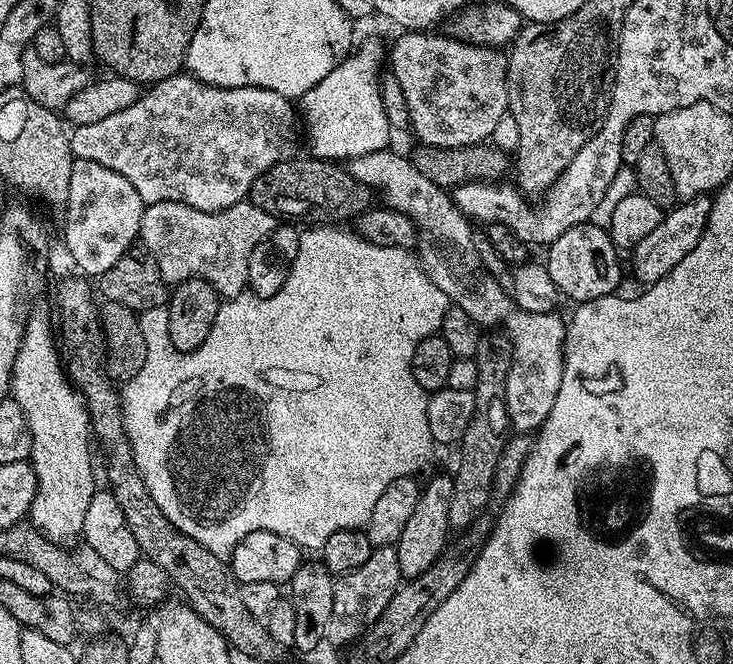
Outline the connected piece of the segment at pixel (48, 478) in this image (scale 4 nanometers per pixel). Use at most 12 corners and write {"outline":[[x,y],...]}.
{"outline":[[44,312],[24,322],[10,398],[30,426],[30,522],[81,539],[90,417]]}

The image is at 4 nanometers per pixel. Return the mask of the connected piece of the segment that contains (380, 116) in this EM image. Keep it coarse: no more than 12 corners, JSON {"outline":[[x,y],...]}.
{"outline":[[360,45],[299,97],[315,159],[389,147],[386,48]]}

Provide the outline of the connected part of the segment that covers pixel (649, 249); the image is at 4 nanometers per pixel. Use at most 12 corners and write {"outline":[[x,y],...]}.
{"outline":[[712,196],[665,211],[635,242],[632,272],[656,286],[708,225]]}

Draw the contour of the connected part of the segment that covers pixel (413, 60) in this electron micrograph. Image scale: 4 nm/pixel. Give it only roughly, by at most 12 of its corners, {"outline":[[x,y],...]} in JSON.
{"outline":[[408,30],[390,44],[410,132],[483,145],[508,111],[501,49]]}

